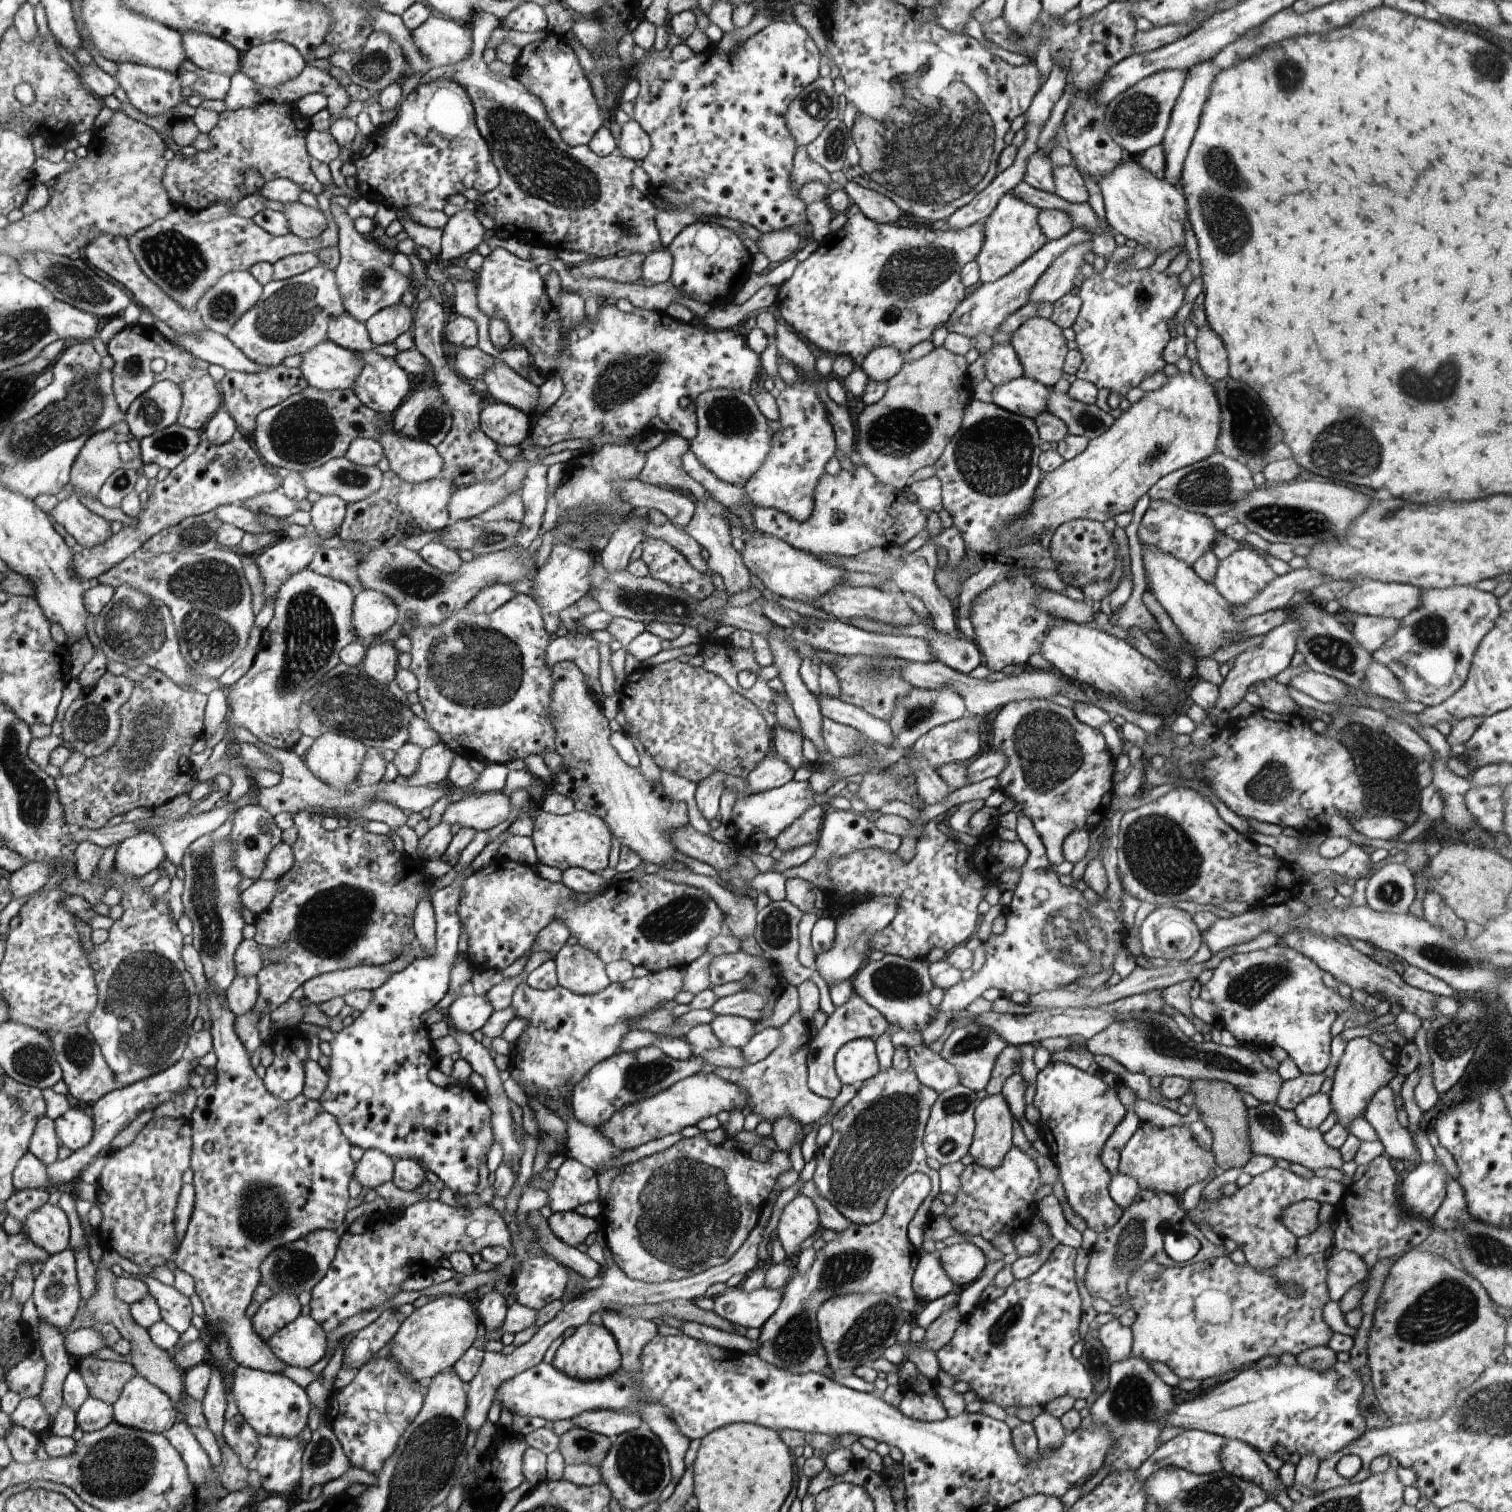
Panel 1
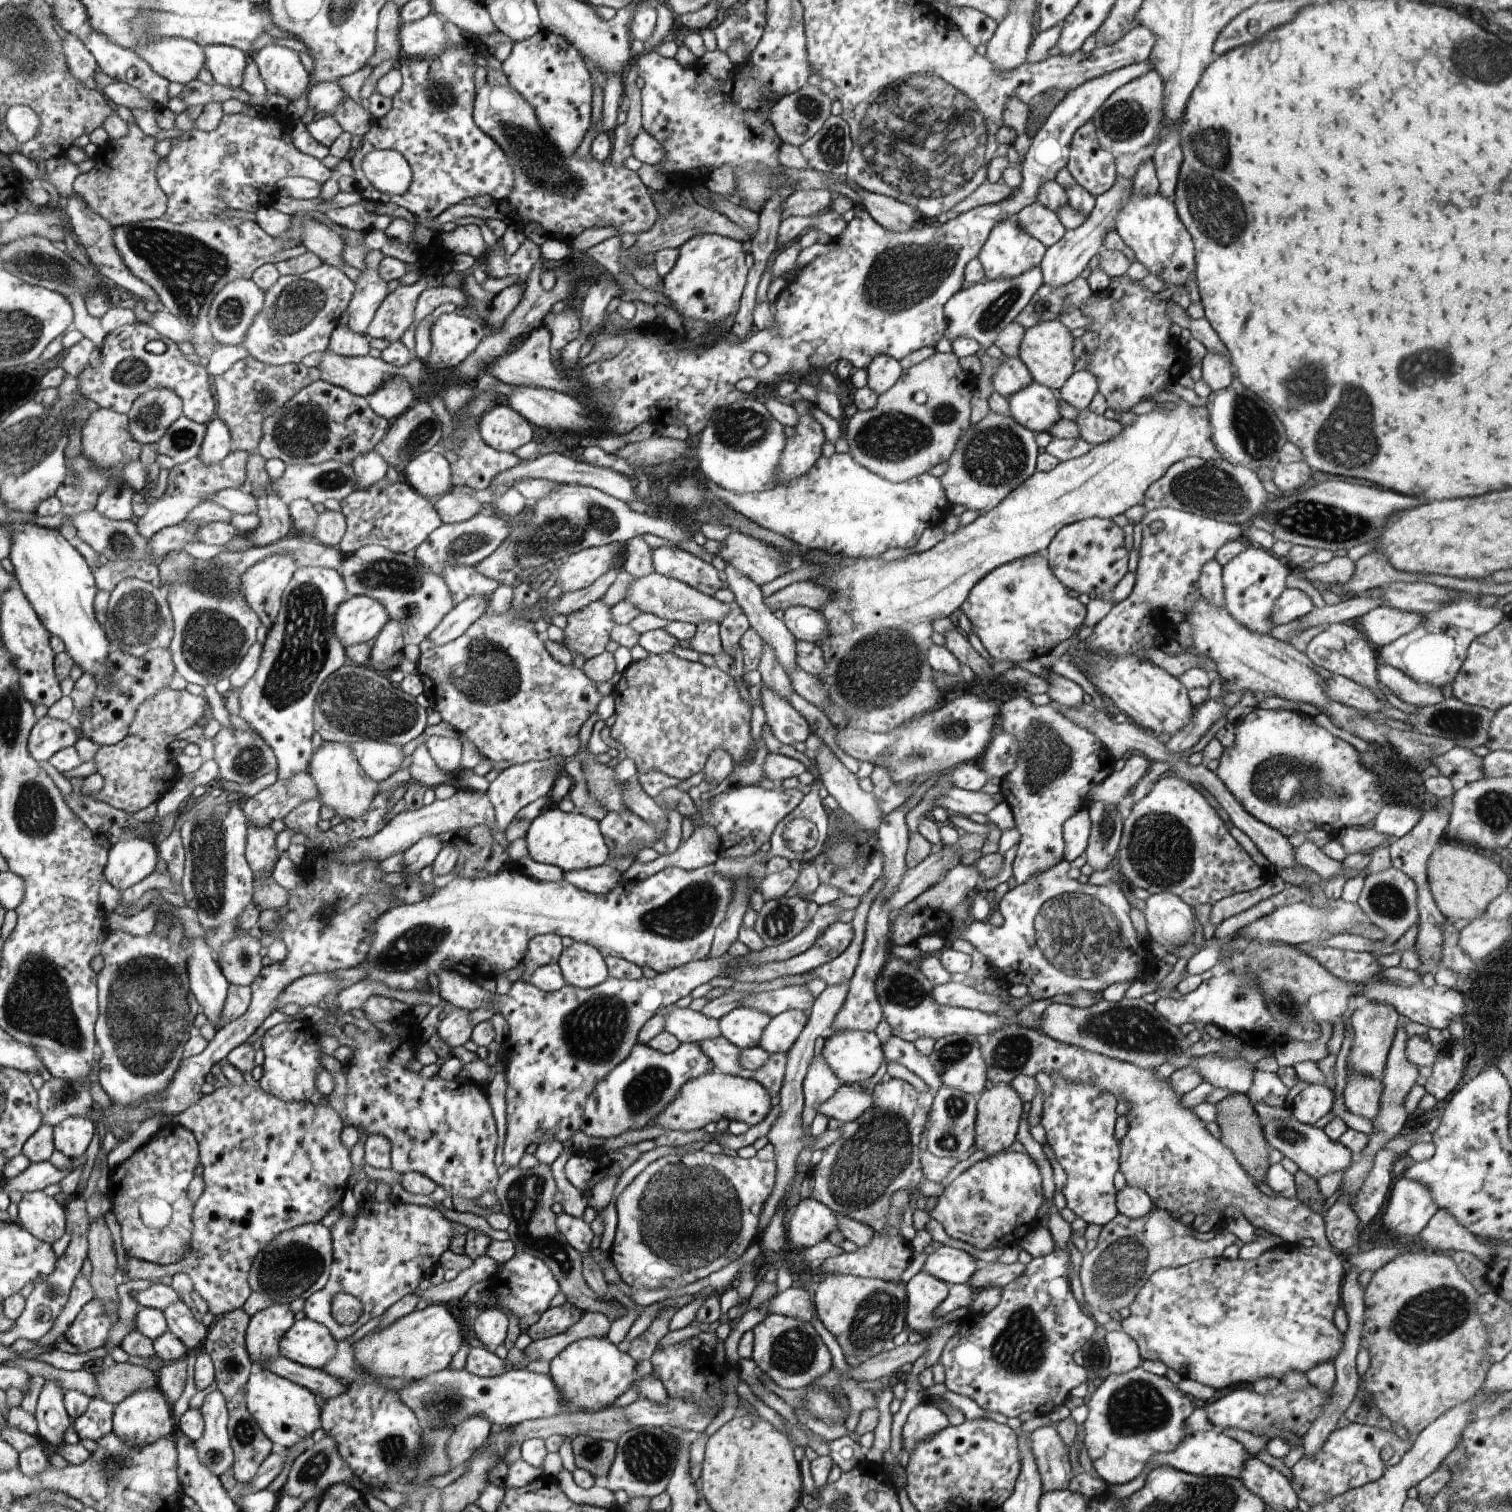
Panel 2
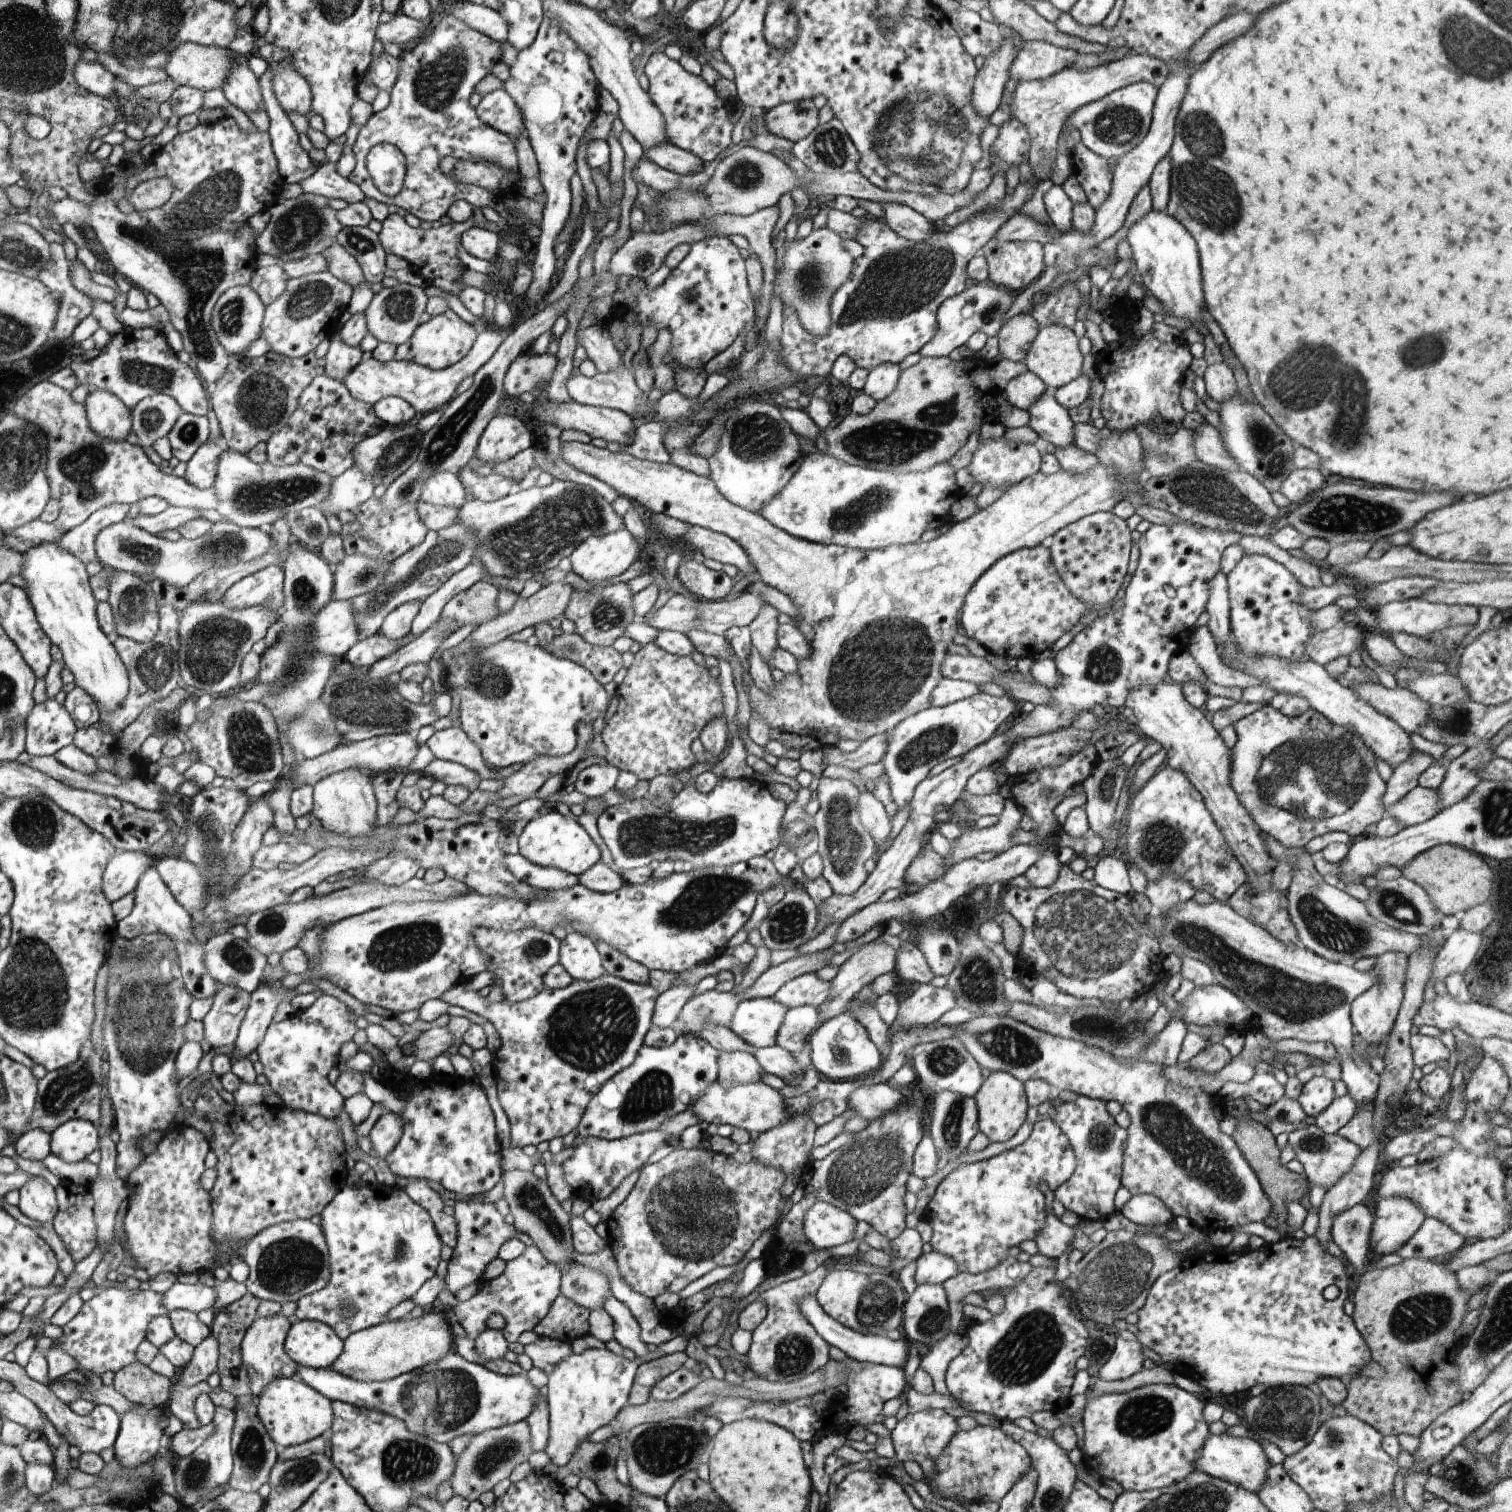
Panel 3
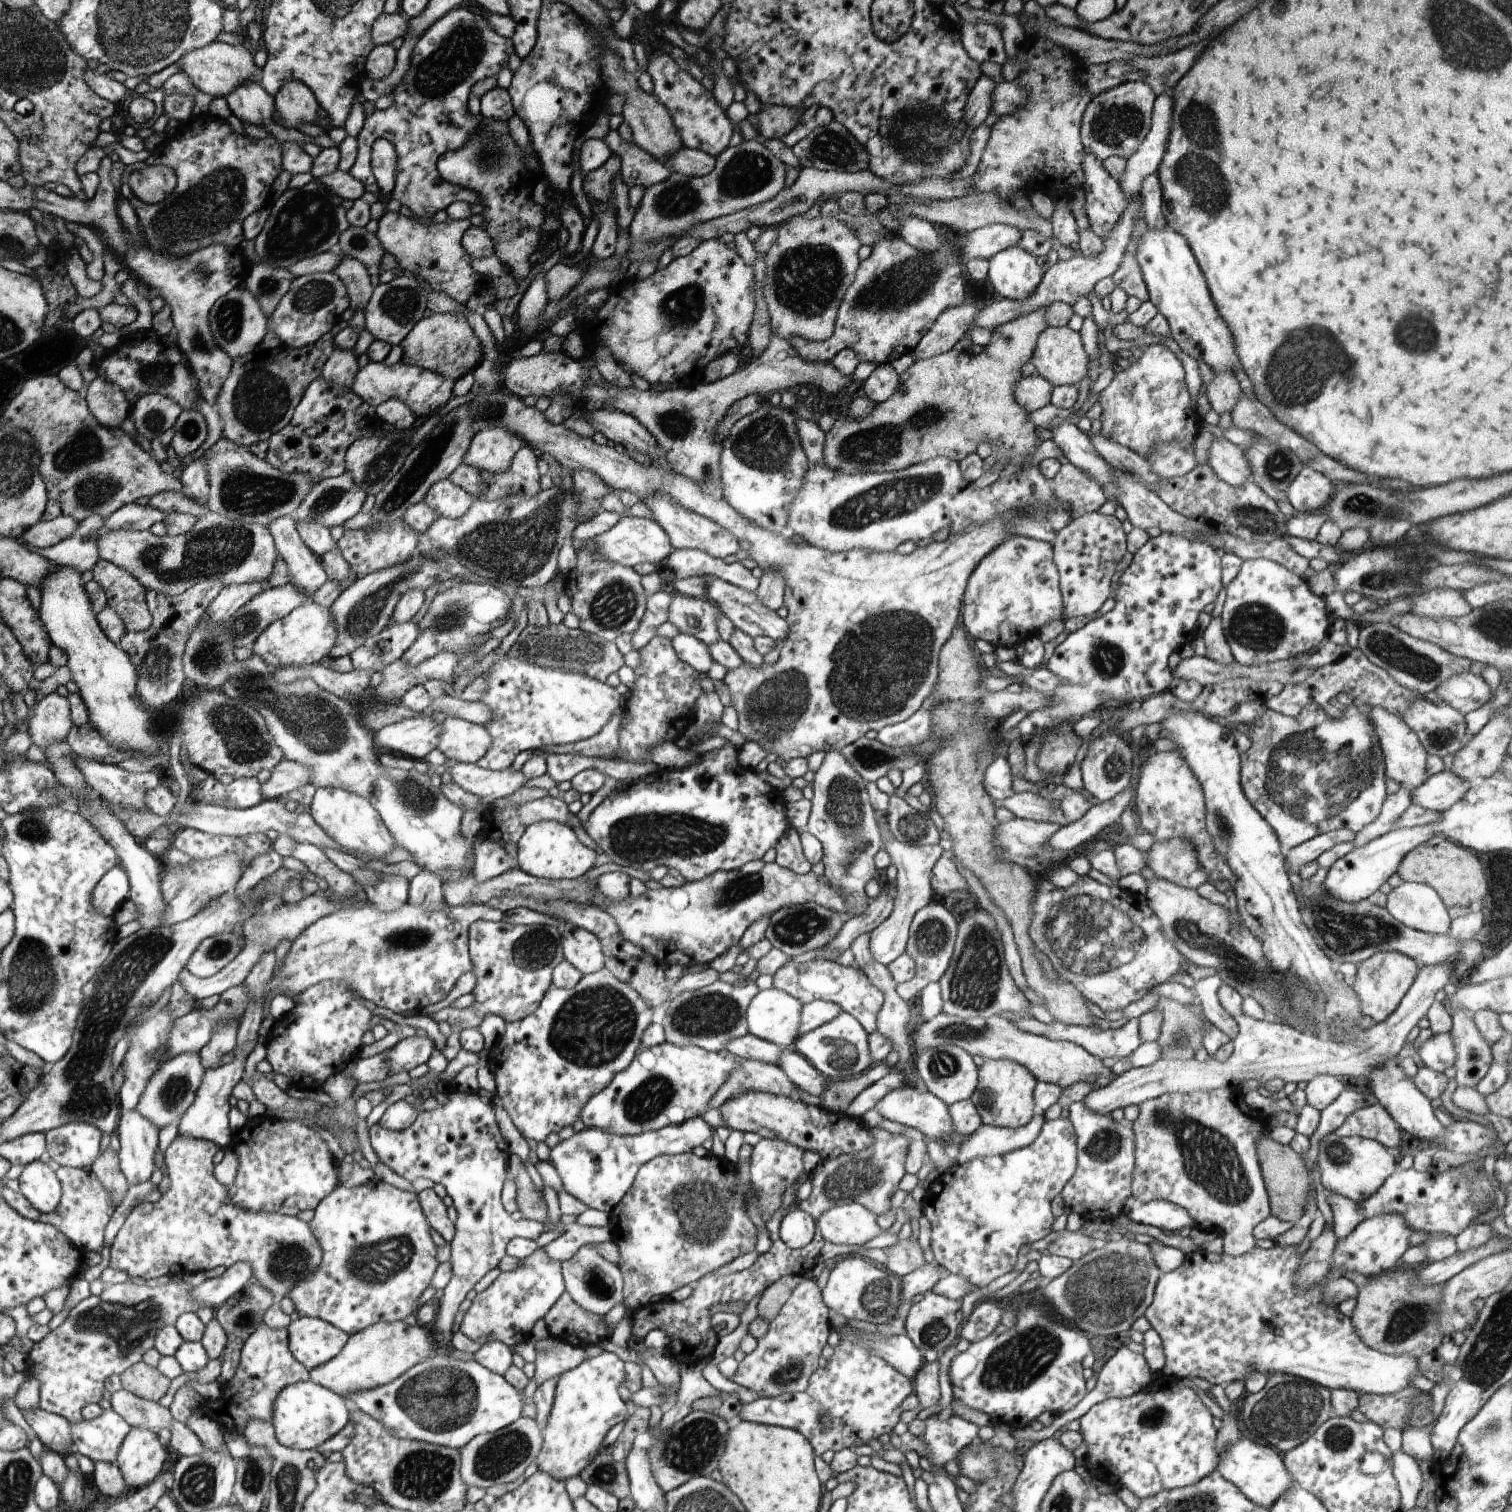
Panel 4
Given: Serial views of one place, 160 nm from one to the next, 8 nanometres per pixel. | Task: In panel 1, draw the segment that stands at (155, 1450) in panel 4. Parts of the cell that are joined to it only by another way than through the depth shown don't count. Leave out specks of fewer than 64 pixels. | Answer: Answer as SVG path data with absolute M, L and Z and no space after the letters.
M140 1374L131 1378L113 1405L113 1420L121 1425L166 1433L178 1420L172 1398Z

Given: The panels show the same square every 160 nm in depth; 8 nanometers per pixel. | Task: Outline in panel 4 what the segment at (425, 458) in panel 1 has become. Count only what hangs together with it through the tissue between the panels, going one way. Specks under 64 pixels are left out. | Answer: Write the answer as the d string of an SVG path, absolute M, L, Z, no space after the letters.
M448 478L439 480L436 484L433 484L423 501L435 510L437 516L457 519L468 512L468 509L474 504L476 498L476 496L472 496L463 487L456 485Z

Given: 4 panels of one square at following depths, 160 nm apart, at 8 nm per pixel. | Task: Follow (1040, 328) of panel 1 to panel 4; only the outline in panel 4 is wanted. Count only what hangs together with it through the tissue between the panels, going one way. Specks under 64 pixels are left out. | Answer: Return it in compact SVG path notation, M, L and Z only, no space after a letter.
M1049 326L1040 333L1034 354L1029 360L1036 367L1036 374L1049 380L1052 386L1078 385L1088 374L1088 355L1082 347L1080 333L1068 327Z

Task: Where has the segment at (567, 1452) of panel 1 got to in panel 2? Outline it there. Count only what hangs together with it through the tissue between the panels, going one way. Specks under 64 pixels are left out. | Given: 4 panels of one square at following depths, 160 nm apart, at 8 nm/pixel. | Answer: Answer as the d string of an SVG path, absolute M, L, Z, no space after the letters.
M577 1435L572 1438L572 1450L576 1467L590 1472L594 1479L606 1476L615 1462L618 1444L590 1436Z

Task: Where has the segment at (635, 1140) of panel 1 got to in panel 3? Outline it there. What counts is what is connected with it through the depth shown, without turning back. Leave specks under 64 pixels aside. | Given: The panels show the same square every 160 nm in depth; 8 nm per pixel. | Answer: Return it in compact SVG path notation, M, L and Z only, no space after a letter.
M716 1082L690 1106L690 1109L699 1118L699 1122L706 1121L718 1127L728 1124L732 1128L744 1128L751 1134L766 1133L767 1130L800 1116L796 1113L788 1116L785 1099L780 1092L763 1082L738 1085L729 1089Z

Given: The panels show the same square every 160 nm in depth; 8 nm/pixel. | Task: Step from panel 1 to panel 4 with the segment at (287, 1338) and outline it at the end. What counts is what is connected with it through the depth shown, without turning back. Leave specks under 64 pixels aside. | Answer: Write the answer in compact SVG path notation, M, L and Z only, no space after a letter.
M299 1317L287 1326L291 1333L291 1350L295 1357L303 1363L309 1371L317 1366L325 1365L332 1358L338 1357L345 1348L344 1344L350 1340L351 1335L340 1327L318 1317Z

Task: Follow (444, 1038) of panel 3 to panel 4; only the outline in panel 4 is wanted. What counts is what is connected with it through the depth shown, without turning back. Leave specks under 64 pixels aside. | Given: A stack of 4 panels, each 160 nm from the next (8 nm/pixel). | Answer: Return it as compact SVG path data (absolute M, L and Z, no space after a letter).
M417 1035L400 1037L394 1046L384 1051L389 1074L398 1074L403 1070L410 1072L412 1068L426 1063L434 1049L429 1037Z

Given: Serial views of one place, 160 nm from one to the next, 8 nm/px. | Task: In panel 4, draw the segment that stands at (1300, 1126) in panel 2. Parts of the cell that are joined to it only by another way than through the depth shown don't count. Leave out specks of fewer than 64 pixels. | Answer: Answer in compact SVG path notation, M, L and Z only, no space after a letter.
M1335 1132L1315 1139L1312 1152L1320 1162L1323 1186L1357 1203L1372 1196L1398 1166L1396 1158L1379 1142L1362 1137L1341 1137Z

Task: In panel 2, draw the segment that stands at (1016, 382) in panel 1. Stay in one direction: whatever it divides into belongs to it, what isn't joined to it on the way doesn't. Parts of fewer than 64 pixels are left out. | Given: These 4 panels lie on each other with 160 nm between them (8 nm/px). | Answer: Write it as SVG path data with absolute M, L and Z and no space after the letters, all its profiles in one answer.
M1035 381L1008 396L1008 406L1011 416L1034 433L1048 433L1061 420L1060 406L1054 392Z

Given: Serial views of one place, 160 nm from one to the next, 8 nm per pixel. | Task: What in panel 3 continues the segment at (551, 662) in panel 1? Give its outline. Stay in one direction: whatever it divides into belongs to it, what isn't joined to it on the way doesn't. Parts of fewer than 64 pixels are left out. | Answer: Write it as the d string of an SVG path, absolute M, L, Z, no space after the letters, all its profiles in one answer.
M608 582L604 586L594 586L590 591L573 590L563 616L576 624L575 632L588 644L610 647L621 636L630 622L636 620L633 609L632 590L626 582Z

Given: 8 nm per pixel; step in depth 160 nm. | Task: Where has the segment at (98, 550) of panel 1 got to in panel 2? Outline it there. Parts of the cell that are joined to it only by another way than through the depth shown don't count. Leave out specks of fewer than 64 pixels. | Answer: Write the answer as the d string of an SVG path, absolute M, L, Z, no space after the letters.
M232 450L231 454L219 464L204 465L199 456L192 458L189 462L176 465L172 470L163 476L163 490L167 490L163 496L162 490L154 495L153 501L149 503L148 511L139 518L135 524L137 532L143 538L149 540L155 533L163 530L165 527L172 527L186 522L186 516L190 510L204 501L210 500L216 493L224 489L246 489L248 486L246 465L249 455L243 451Z

